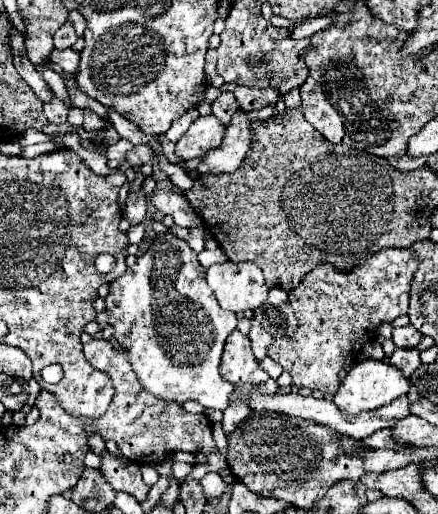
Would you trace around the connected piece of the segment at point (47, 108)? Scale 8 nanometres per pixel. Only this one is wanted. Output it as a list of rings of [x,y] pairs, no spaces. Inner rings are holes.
[[[52,96],[48,104],[44,104],[44,116],[52,122],[52,124],[64,124],[68,118],[68,104],[64,104],[58,96]]]

